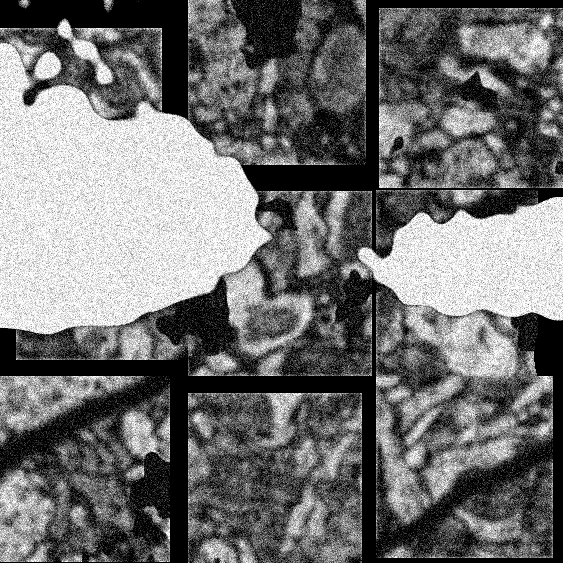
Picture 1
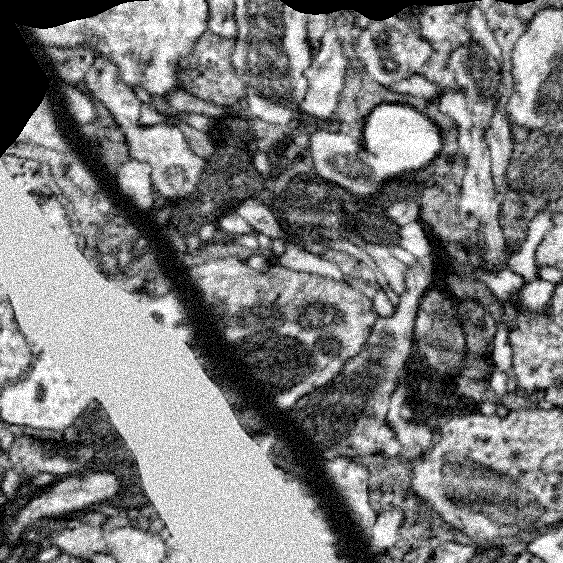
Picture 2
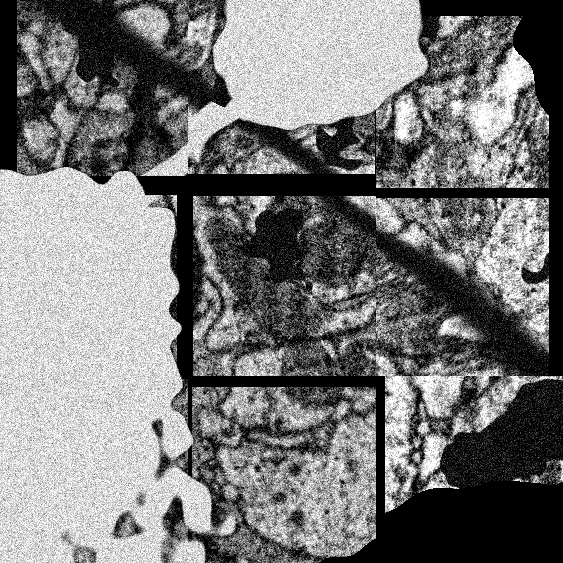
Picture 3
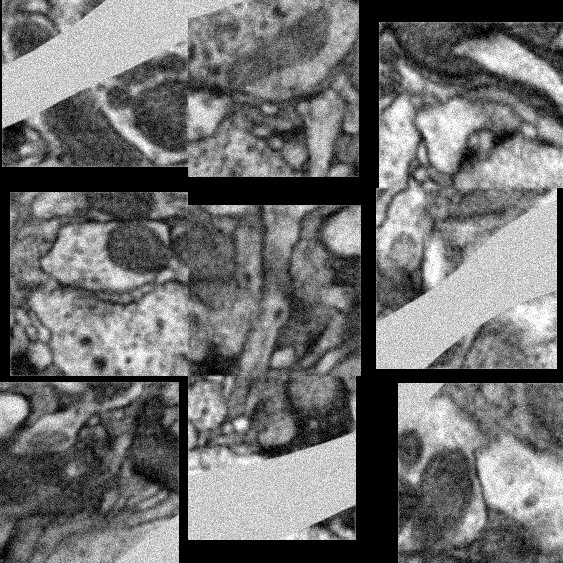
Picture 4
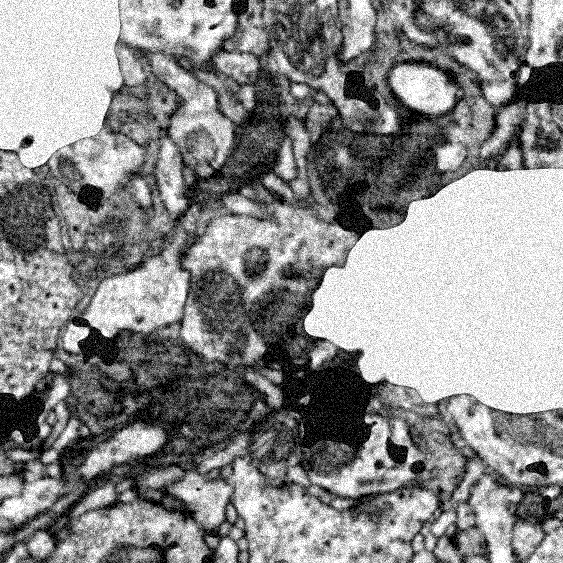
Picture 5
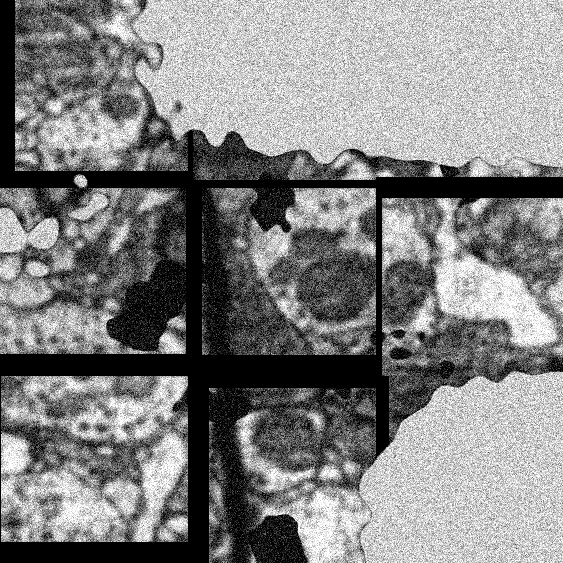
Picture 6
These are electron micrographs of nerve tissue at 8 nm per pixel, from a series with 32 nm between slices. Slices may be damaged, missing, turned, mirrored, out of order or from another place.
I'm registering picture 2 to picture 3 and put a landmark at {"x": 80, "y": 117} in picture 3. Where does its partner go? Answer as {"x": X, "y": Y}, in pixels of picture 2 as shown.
{"x": 494, "y": 286}

